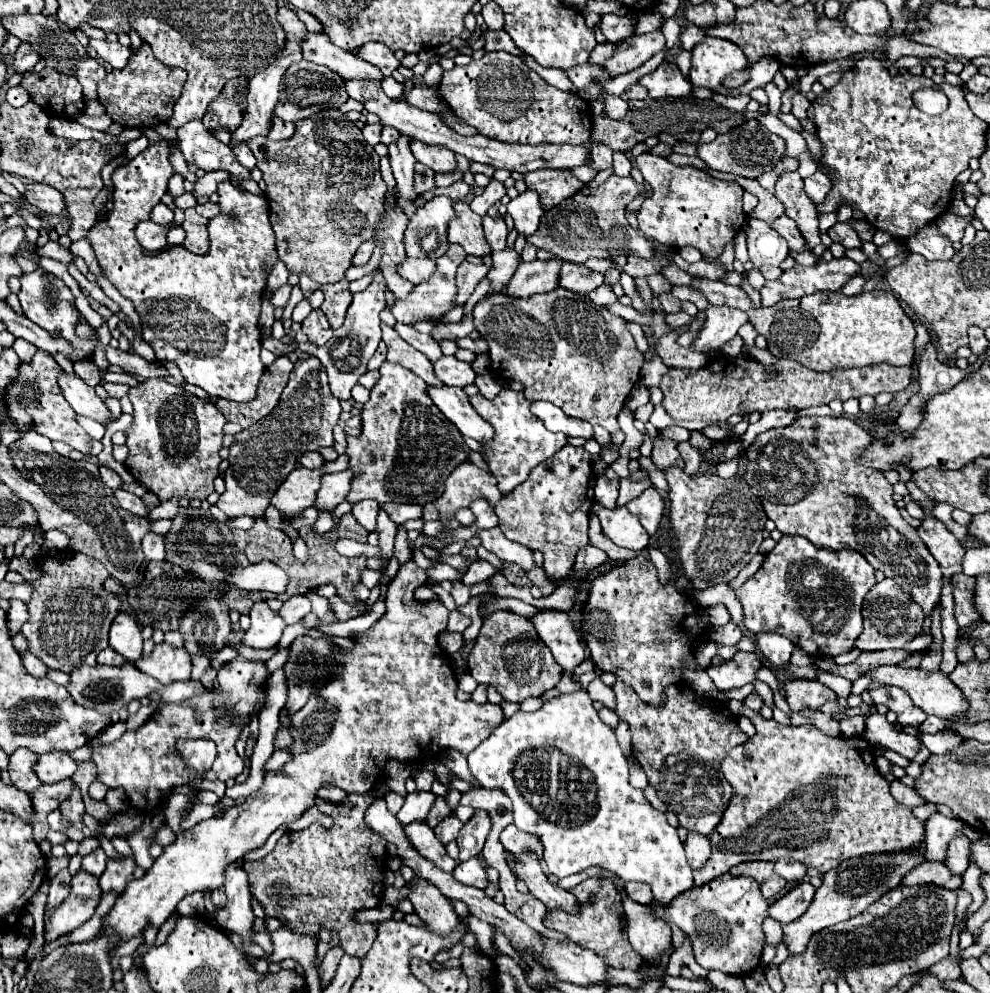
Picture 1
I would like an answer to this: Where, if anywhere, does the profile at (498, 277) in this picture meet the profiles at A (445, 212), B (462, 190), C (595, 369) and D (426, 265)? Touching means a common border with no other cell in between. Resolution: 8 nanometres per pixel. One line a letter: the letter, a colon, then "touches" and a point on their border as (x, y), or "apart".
A: apart
B: apart
C: touches (495, 293)
D: apart

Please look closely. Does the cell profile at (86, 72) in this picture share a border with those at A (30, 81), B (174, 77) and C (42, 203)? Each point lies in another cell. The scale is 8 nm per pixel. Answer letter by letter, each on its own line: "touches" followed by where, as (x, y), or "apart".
A: touches (69, 76)
B: touches (98, 84)
C: apart

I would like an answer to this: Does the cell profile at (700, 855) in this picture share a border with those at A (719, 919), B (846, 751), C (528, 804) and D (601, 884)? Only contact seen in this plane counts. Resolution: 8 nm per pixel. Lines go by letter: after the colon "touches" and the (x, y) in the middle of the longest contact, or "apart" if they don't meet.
A: apart
B: touches (708, 856)
C: touches (686, 856)
D: apart

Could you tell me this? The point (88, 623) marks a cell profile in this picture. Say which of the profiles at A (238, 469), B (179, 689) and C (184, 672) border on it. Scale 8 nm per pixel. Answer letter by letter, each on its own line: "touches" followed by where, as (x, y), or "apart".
A: apart
B: touches (83, 664)
C: apart

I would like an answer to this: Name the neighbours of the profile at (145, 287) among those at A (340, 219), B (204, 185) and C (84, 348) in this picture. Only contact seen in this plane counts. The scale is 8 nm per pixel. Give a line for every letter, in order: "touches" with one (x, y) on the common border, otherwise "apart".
A: touches (271, 225)
B: touches (220, 182)
C: apart

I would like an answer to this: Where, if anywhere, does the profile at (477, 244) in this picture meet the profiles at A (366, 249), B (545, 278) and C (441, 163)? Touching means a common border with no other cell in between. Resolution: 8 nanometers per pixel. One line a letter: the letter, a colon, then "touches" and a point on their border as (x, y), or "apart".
A: apart
B: apart
C: apart

